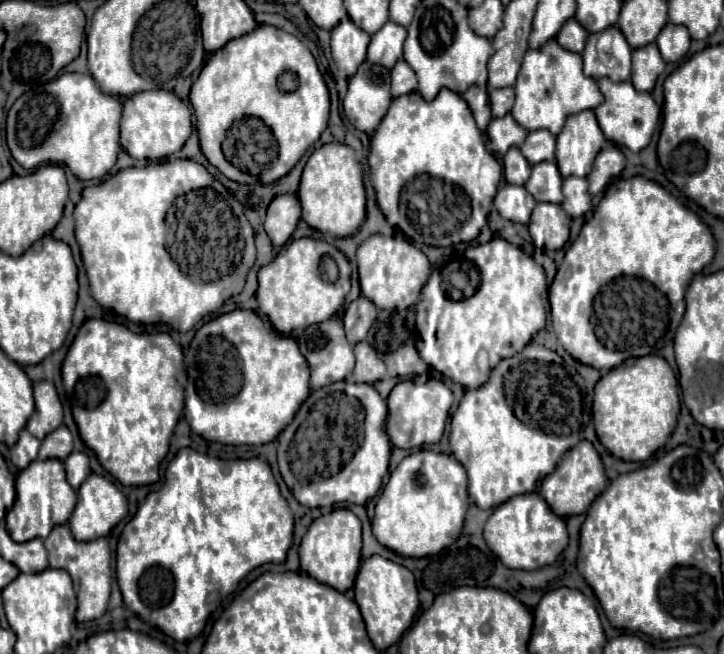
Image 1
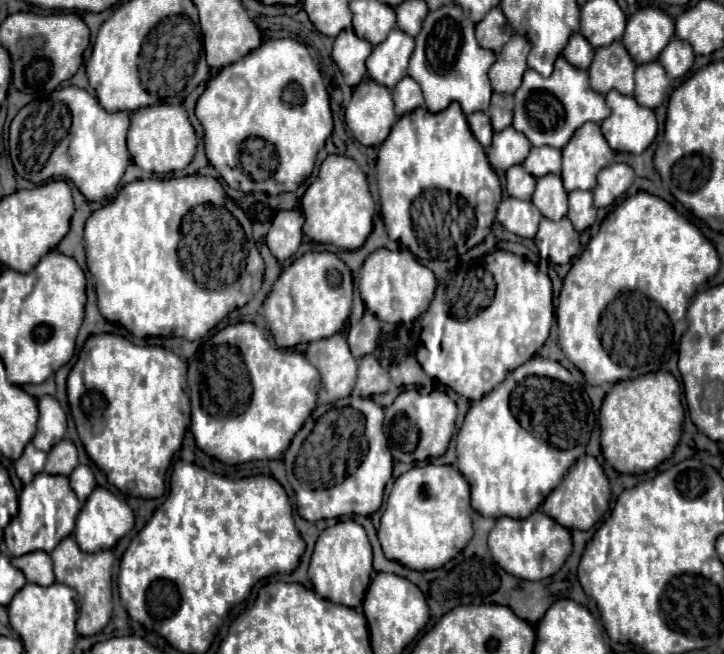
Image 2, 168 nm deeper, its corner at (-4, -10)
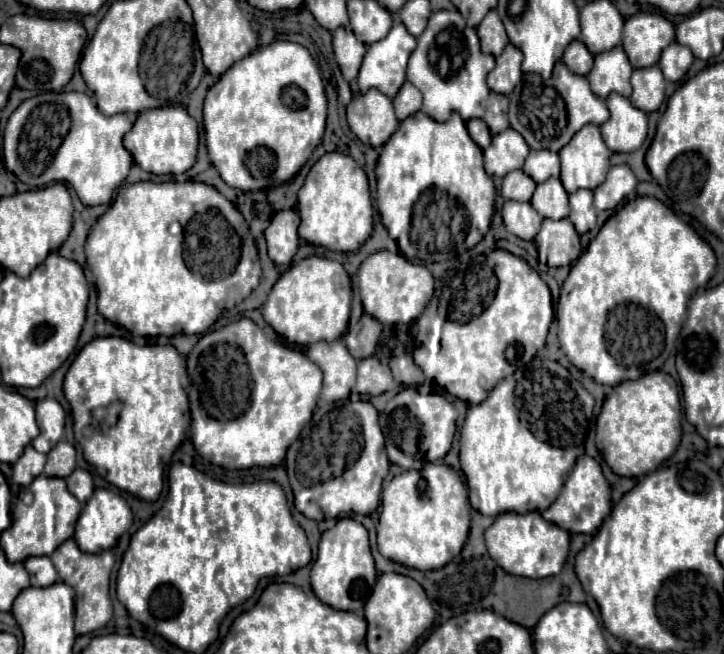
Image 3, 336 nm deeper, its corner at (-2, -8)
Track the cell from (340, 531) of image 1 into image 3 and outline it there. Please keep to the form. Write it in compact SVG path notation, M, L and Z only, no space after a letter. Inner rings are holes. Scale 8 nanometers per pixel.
M344 518L338 520L334 528L322 534L318 546L318 558L310 572L310 584L318 600L322 600L324 604L336 610L362 612L366 600L372 594L372 586L376 584L376 578L378 574L368 544L368 530L360 522L352 518Z

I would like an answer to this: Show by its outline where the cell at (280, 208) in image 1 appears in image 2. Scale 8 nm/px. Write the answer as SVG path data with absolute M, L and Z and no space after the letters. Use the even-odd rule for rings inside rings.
M280 210L270 226L266 244L270 252L282 262L288 260L302 242L302 224L304 216L300 210Z

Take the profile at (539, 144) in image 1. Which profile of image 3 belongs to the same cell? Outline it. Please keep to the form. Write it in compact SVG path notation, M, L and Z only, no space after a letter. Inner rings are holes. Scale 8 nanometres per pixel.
M530 150L528 162L524 164L522 170L534 182L560 178L560 158L556 152L550 152L550 150Z

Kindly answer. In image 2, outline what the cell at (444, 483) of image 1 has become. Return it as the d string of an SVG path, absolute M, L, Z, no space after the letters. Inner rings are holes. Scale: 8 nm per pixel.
M414 466L392 486L380 520L378 540L384 556L410 570L436 570L452 560L472 538L470 486L454 466Z

